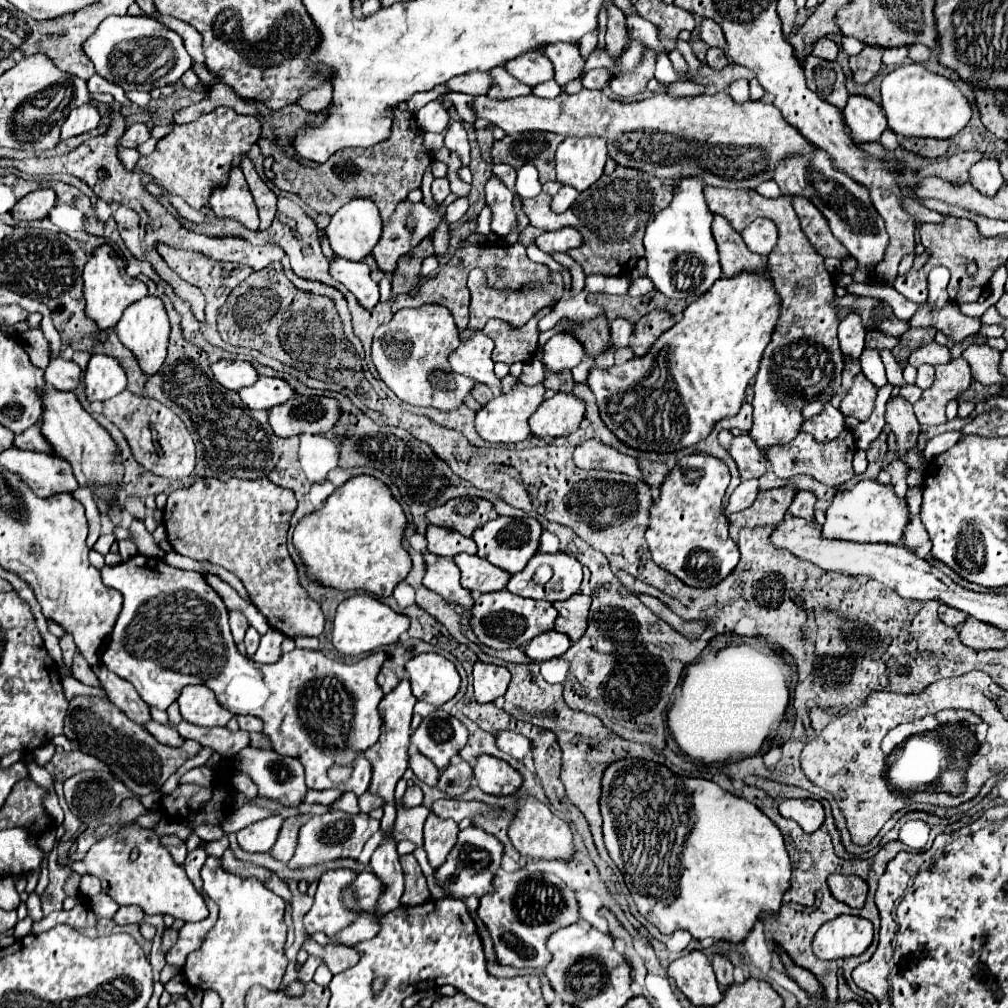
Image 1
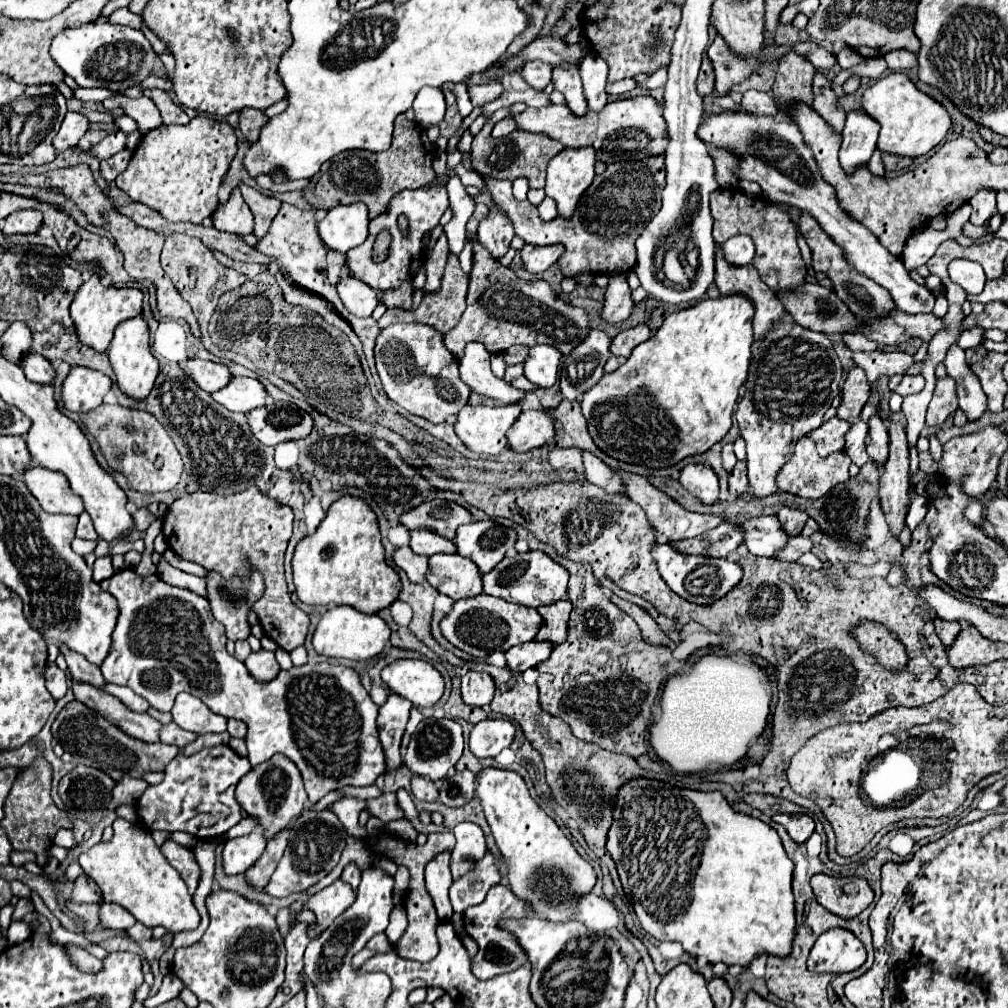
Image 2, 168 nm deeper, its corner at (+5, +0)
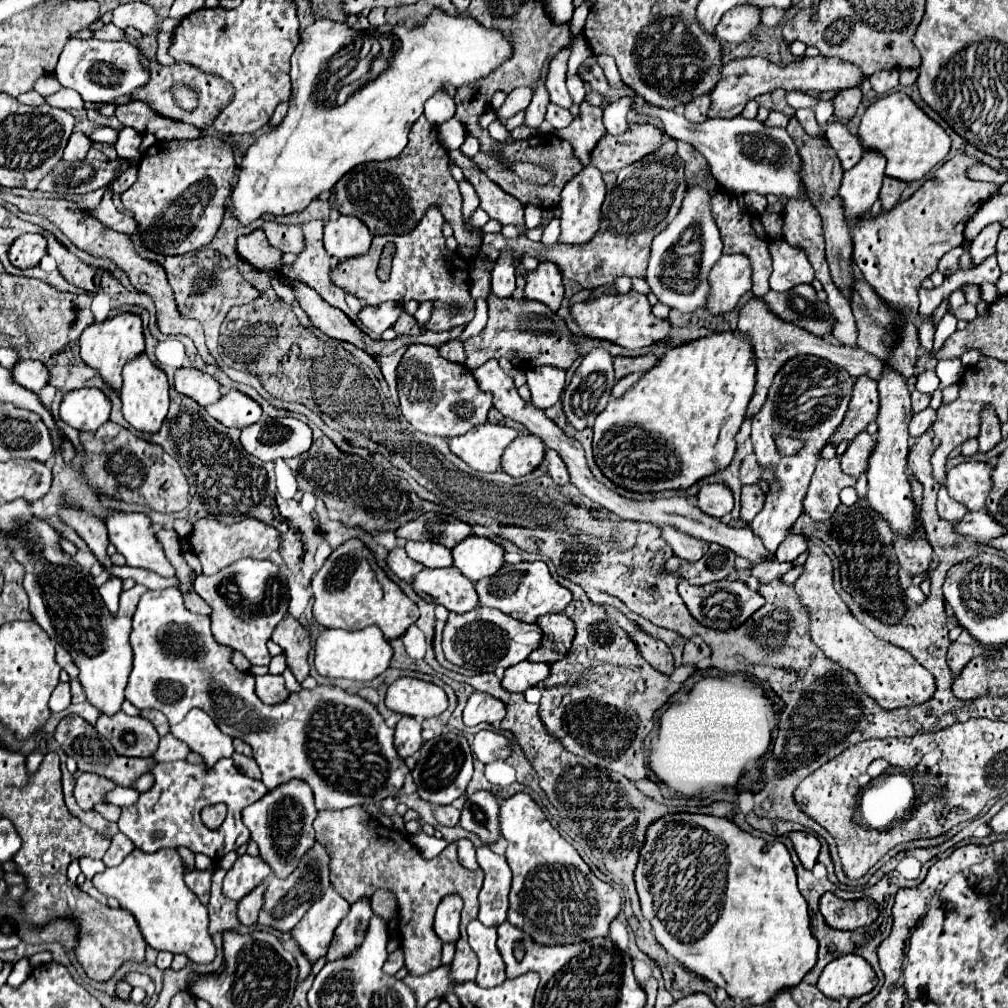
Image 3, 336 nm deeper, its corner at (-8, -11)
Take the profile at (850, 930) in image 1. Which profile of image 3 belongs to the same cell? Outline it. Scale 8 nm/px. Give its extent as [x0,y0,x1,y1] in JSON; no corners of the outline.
[817,956,877,1000]

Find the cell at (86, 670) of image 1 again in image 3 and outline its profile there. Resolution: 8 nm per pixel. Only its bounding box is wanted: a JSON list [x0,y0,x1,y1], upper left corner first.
[95,712,159,758]

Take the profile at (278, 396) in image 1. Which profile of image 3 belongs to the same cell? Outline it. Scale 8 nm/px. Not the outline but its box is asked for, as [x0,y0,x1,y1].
[205,390,261,428]

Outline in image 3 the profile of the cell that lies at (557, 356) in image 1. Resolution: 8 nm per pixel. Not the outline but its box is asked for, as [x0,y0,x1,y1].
[527,368,565,410]

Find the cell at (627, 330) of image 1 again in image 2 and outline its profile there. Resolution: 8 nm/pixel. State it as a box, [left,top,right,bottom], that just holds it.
[558,329,612,399]

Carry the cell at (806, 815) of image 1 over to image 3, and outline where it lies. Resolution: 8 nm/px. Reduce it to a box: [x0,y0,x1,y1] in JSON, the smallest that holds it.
[789,832,821,870]

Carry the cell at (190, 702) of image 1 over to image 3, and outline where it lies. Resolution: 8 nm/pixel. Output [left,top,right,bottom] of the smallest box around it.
[169,710,233,770]

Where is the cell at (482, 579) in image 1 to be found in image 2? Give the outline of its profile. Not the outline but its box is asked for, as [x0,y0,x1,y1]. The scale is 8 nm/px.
[428,555,482,599]

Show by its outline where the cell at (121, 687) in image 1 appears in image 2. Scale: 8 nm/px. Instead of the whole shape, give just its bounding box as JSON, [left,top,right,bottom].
[60,645,108,687]

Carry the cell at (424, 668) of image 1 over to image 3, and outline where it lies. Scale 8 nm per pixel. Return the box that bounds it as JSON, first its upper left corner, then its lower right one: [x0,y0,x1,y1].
[385,678,447,718]

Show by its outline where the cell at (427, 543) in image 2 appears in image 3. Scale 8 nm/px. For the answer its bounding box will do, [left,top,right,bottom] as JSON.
[405,540,451,568]

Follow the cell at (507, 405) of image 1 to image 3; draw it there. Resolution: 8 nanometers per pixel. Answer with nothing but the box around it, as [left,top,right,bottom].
[449,424,517,472]

